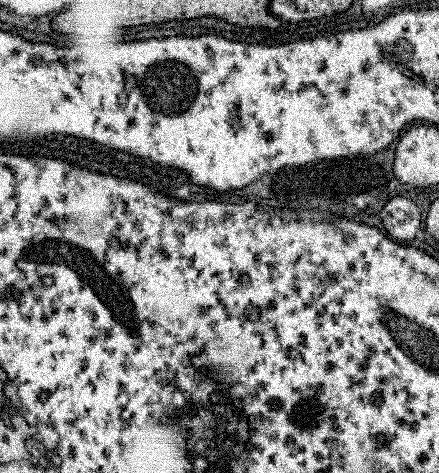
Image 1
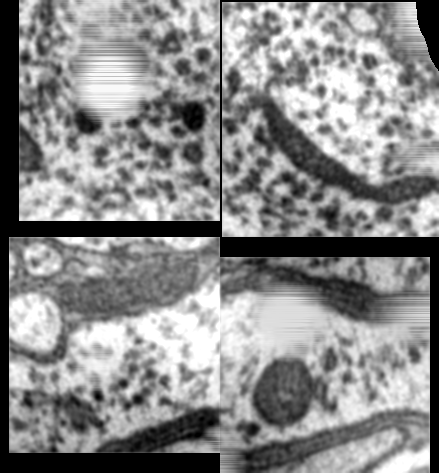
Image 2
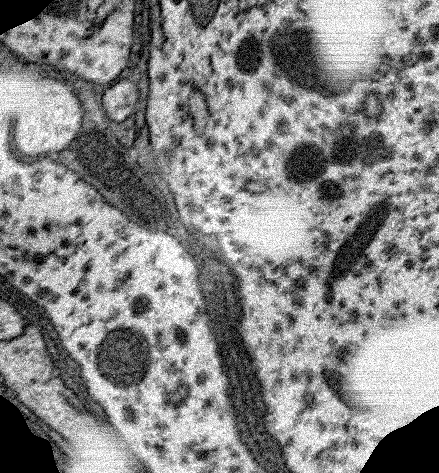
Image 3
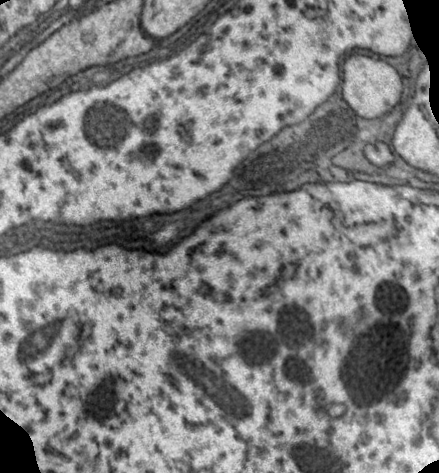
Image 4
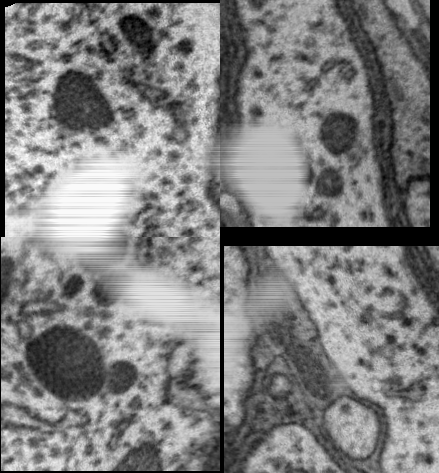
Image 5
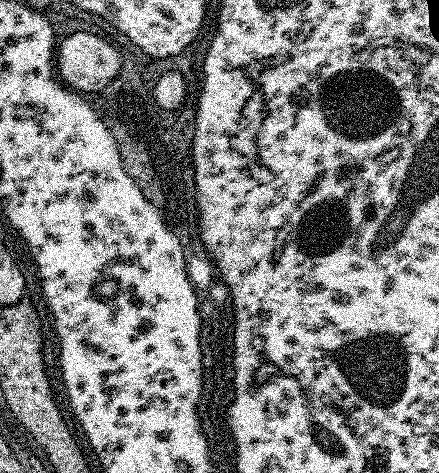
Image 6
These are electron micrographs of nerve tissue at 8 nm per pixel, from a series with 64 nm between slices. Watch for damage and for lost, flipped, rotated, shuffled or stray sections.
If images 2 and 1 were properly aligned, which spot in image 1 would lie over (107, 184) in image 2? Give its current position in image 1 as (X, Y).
(338, 294)

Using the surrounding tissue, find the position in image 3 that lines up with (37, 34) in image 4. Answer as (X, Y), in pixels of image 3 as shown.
(35, 425)

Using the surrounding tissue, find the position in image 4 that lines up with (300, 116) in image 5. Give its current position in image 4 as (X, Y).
(94, 168)

